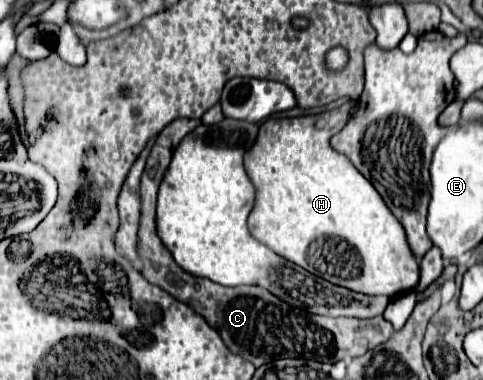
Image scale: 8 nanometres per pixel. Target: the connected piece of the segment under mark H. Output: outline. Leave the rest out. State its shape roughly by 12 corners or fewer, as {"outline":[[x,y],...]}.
{"outline":[[355,101],[269,117],[249,233],[353,291],[415,287],[375,187],[329,147]]}

